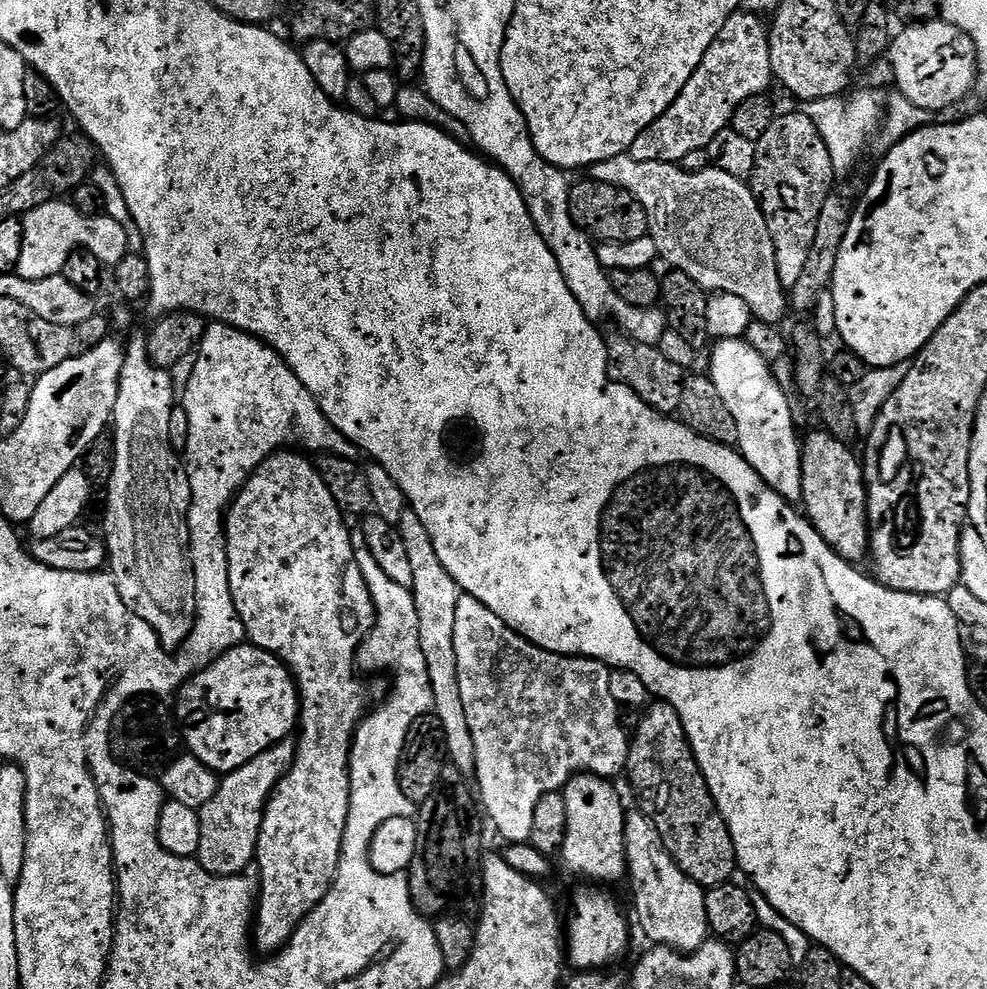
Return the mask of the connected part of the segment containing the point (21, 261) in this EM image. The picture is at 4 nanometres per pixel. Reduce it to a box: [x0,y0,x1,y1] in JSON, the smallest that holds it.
[15,199,128,280]

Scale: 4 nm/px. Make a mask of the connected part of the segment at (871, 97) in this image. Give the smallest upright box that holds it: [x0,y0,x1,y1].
[802,88,933,173]

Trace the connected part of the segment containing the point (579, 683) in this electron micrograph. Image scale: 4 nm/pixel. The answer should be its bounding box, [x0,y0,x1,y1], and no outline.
[454,595,629,844]

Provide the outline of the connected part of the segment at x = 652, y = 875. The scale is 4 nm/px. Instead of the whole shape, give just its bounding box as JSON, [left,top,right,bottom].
[624,811,710,954]

